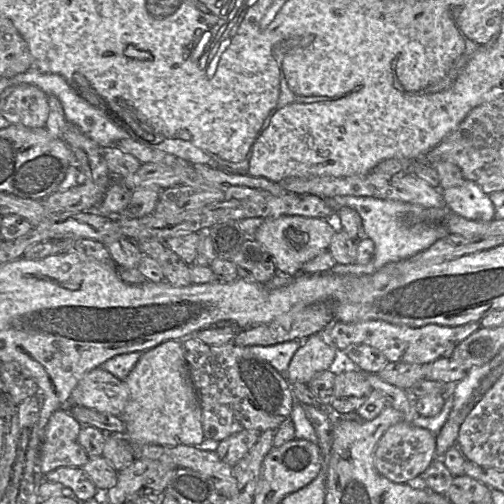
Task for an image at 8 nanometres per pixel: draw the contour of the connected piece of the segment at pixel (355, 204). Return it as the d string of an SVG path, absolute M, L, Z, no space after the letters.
M337 196L326 199L327 204L338 212L341 207L349 207L358 212L362 220L363 236L370 238L375 245L375 253L369 264L373 264L375 272L389 263L407 259L423 250L428 249L437 240L449 235L444 224L430 226L429 229L410 231L397 220L397 216L388 215L382 211L383 204L390 200L382 200L366 196Z

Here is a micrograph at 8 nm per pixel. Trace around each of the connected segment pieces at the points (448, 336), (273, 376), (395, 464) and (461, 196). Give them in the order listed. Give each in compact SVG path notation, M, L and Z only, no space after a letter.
M383 320L355 323L333 321L319 333L328 345L334 346L340 353L343 353L351 345L366 344L378 349L388 362L426 364L447 356L458 344L479 328L479 322L468 322L459 326L427 324L421 327L409 327Z
M195 336L187 338L182 345L189 373L200 402L202 428L206 439L221 442L242 430L263 432L268 429L278 429L284 421L290 419L296 400L286 375L281 375L268 362L253 355L249 347L238 346L233 342L220 346L208 345Z
M403 420L386 430L375 446L377 471L394 483L408 483L421 475L436 458L436 436L425 428Z
M464 179L460 185L442 190L445 205L451 212L473 221L489 222L495 219L495 208L481 188Z

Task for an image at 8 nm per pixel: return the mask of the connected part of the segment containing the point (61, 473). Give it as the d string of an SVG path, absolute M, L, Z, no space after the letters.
M59 467L43 476L49 482L70 488L80 502L94 498L98 489L82 467Z

